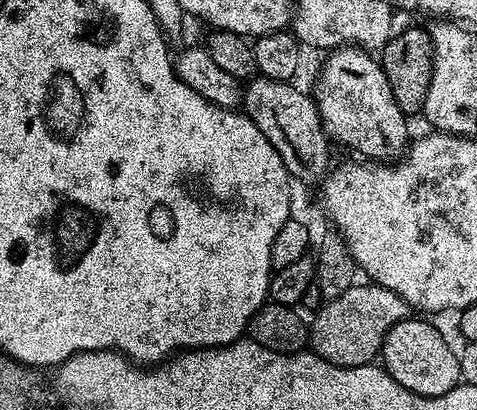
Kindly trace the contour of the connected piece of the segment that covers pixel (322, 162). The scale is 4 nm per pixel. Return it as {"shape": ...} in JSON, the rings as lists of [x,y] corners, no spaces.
{"shape":[[[256,75],[243,86],[242,112],[256,124],[262,135],[266,135],[266,139],[270,139],[282,163],[288,168],[289,178],[296,180],[297,177],[298,180],[315,186],[318,178],[329,172],[330,138],[324,132],[320,113],[307,92],[296,89],[292,83]]]}

